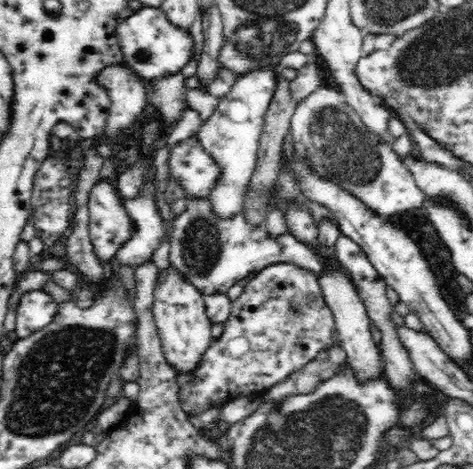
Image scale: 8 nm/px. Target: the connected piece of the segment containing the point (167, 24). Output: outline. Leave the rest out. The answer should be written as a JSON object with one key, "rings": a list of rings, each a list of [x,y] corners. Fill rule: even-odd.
{"rings":[[[146,5],[136,10],[128,18],[116,22],[115,36],[123,60],[144,79],[164,77],[164,74],[177,73],[190,60],[194,43],[190,33],[174,26],[160,7]]]}

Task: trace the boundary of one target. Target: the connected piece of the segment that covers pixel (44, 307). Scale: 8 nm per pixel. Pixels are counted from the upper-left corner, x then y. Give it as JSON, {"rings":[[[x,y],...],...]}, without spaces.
{"rings":[[[45,290],[25,292],[17,304],[13,335],[27,337],[32,331],[42,330],[54,318],[57,310],[56,301]]]}

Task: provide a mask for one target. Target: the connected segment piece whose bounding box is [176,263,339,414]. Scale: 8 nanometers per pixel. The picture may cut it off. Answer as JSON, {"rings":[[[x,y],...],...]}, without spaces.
{"rings":[[[272,264],[259,270],[254,278],[244,283],[243,292],[232,302],[230,318],[223,325],[224,332],[218,338],[212,338],[196,368],[189,373],[177,373],[177,396],[181,410],[187,414],[199,414],[208,406],[222,406],[240,394],[270,388],[304,369],[324,350],[339,345],[335,316],[326,304],[318,276],[297,264]]]}

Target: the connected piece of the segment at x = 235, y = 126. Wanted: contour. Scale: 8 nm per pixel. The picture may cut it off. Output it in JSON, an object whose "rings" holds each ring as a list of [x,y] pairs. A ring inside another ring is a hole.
{"rings":[[[262,66],[238,77],[227,95],[220,98],[216,112],[202,122],[198,130],[202,146],[220,165],[220,182],[208,196],[219,218],[234,218],[238,212],[243,212],[245,195],[249,192],[252,173],[256,168],[264,113],[273,97],[278,68]]]}

